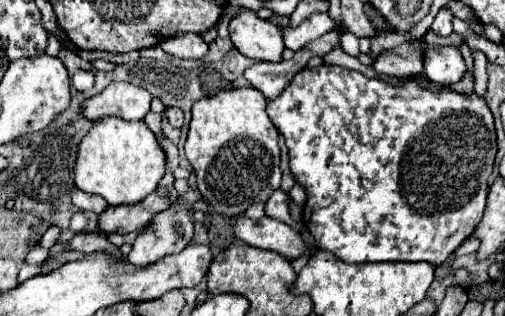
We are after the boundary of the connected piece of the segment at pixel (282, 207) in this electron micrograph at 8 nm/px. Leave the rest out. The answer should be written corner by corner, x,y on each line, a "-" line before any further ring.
281,189
273,191
273,195
271,195
269,201
265,203
265,215
267,215
267,217
273,217
273,219
277,219
277,221
283,221
283,223
291,225
291,227
297,229
297,231
303,231
301,223
297,223
297,221
291,219
291,215
289,215
289,197
287,197

